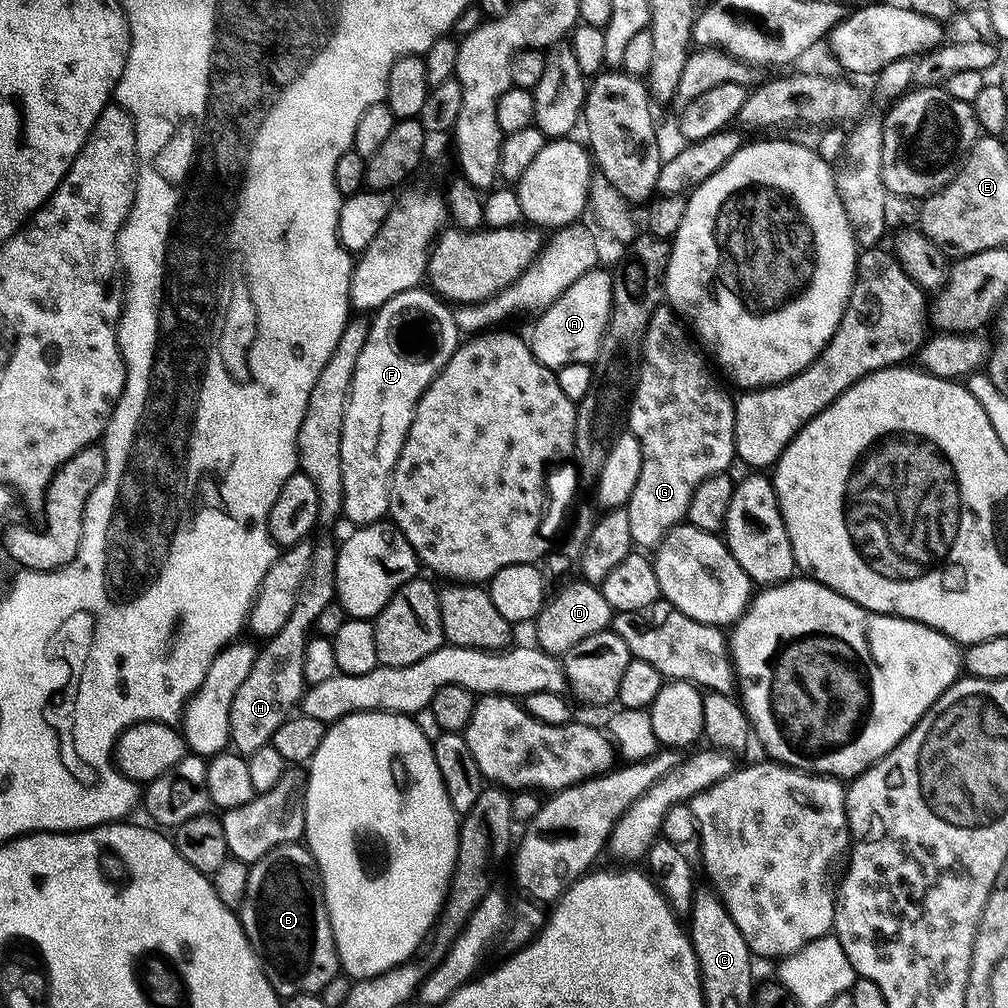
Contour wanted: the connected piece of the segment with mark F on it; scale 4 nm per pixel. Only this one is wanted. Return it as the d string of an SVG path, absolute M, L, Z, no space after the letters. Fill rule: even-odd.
M423 287L398 294L398 298L375 313L371 326L370 338L366 338L362 358L358 358L358 370L354 370L354 382L346 406L346 422L342 426L343 519L349 520L352 526L378 524L389 515L392 475L402 454L402 446L406 446L416 407L440 371L448 365L450 358L454 358L462 343L455 311L435 292Z

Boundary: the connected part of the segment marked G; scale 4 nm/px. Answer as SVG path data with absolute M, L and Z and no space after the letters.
M661 306L654 318L650 318L650 326L644 335L642 363L634 384L634 395L626 412L626 424L632 427L629 428L630 434L638 438L644 455L638 486L634 486L634 494L626 506L626 511L630 514L632 543L640 550L659 548L675 528L687 521L694 490L702 486L706 478L723 476L729 471L731 464L737 463L734 446L736 405L733 397L730 398L724 393L723 386L708 369L709 361L705 353L697 347L686 328L684 333L683 327L685 328L685 325L681 317L668 306Z

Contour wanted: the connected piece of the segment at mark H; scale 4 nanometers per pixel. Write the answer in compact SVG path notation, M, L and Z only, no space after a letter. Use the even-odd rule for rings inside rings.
M324 540L315 545L314 558L310 562L306 580L302 582L302 590L298 594L294 614L290 614L290 622L286 622L286 626L282 626L282 630L257 651L254 670L250 670L250 678L246 678L242 690L238 690L238 695L234 698L234 710L230 710L231 747L245 758L269 747L275 741L272 739L279 734L280 727L287 722L288 715L295 708L297 711L301 707L308 688L306 646L319 618L337 603L336 575L339 557L337 541Z

